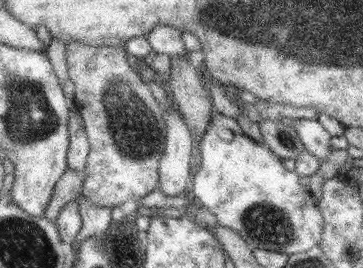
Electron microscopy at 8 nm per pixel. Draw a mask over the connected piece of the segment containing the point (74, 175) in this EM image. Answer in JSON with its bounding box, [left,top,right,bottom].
[45,168,83,223]

